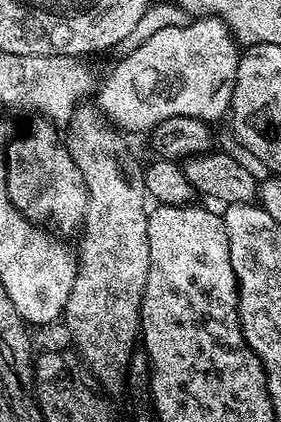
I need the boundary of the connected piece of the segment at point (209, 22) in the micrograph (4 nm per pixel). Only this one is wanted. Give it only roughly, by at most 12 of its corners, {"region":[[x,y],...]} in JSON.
{"region":[[220,18],[158,29],[96,100],[115,127],[214,122],[240,48]]}

